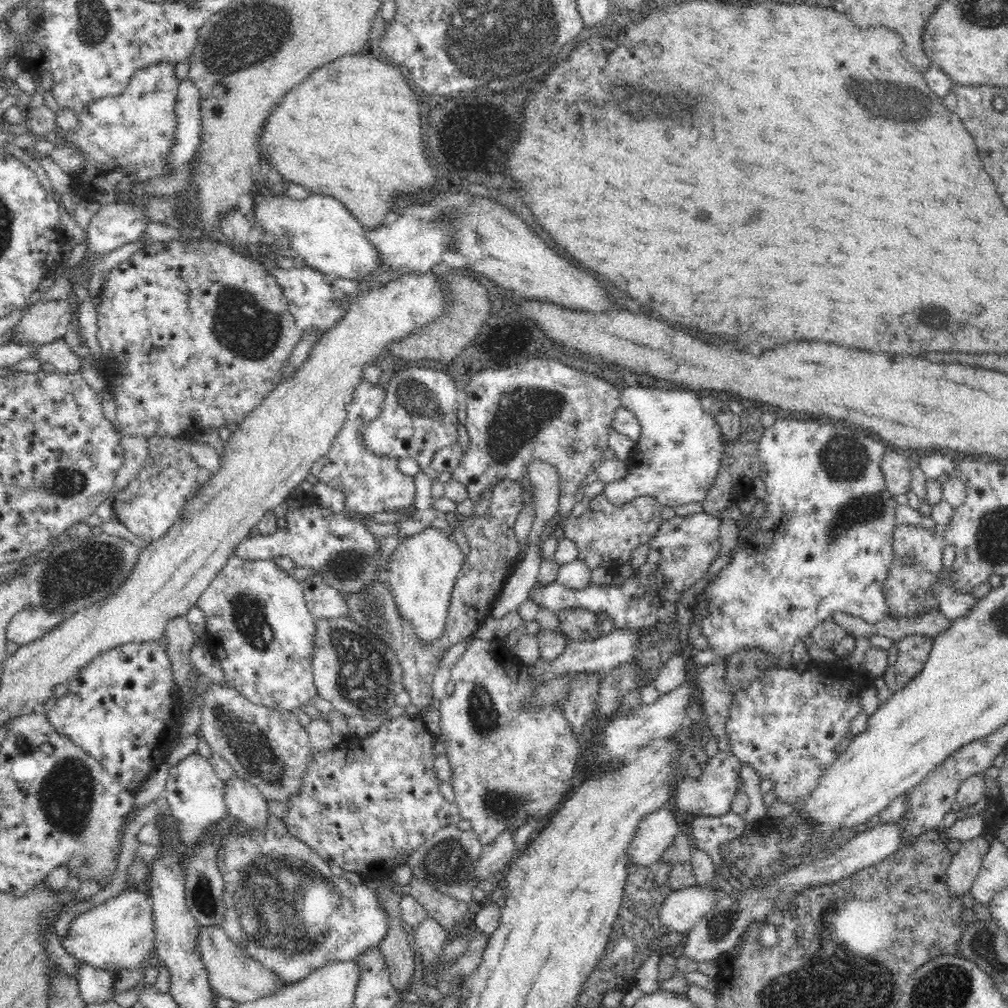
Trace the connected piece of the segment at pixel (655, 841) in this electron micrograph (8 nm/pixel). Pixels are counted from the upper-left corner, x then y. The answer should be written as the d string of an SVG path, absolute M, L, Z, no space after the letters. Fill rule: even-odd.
M670 808L646 814L628 846L628 860L631 864L653 867L662 858L665 850L674 842L680 832L680 824Z

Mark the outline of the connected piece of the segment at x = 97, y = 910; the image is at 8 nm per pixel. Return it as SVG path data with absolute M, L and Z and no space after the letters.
M144 889L124 890L116 897L92 907L79 914L69 926L67 935L61 939L64 949L82 964L90 964L95 968L117 974L121 969L131 970L140 967L147 960L152 961L155 952L155 930L153 917L153 904L151 897L146 895Z

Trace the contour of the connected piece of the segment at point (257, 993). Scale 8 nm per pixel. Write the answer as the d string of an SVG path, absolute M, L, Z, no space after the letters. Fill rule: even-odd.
M200 926L198 951L206 965L212 991L217 997L230 998L237 1004L250 1003L270 997L285 986L270 968L265 968L264 964L248 957L240 947L236 946L220 926Z

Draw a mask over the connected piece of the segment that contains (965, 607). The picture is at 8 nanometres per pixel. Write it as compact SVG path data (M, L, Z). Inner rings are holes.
M948 579L938 584L938 588L934 590L933 596L938 601L939 610L943 616L950 621L956 620L960 616L968 616L971 606L979 601L979 598L974 597L974 595L962 593L954 589Z

